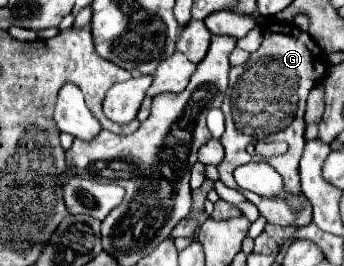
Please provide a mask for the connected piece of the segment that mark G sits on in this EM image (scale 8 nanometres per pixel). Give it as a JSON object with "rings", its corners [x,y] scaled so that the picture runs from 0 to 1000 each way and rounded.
{"rings":[[[788,83],[765,105],[765,165],[747,195],[730,203],[712,248],[672,256],[666,278],[666,331],[654,346],[648,376],[648,429],[654,429],[654,504],[642,511],[642,541],[654,556],[654,594],[631,624],[637,677],[695,714],[724,759],[735,759],[753,797],[776,820],[788,842],[840,850],[852,842],[852,789],[828,774],[823,752],[805,744],[765,744],[730,714],[706,714],[677,677],[677,639],[701,617],[718,617],[730,602],[765,602],[759,586],[730,586],[718,571],[718,549],[735,534],[834,534],[840,564],[823,579],[823,602],[770,602],[788,632],[799,632],[823,669],[823,707],[840,729],[875,737],[875,677],[869,677],[869,602],[887,549],[887,383],[898,338],[927,316],[945,293],[951,271],[951,226],[933,180],[916,165],[916,150],[863,105],[858,90],[828,83]]]}

